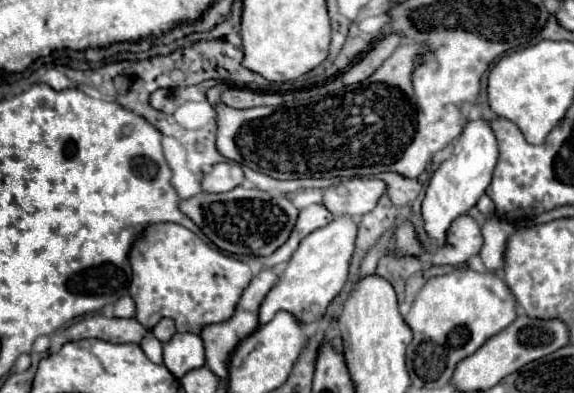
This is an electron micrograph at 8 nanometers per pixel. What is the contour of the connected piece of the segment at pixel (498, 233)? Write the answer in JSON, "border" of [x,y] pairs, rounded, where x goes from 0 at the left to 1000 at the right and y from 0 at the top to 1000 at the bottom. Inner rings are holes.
{"border":[[[855,552],[841,573],[841,628],[834,654],[841,659],[845,679],[855,690],[873,690],[880,679],[880,634],[883,634],[883,608],[897,588],[897,578],[883,562],[873,562],[866,552]]]}

